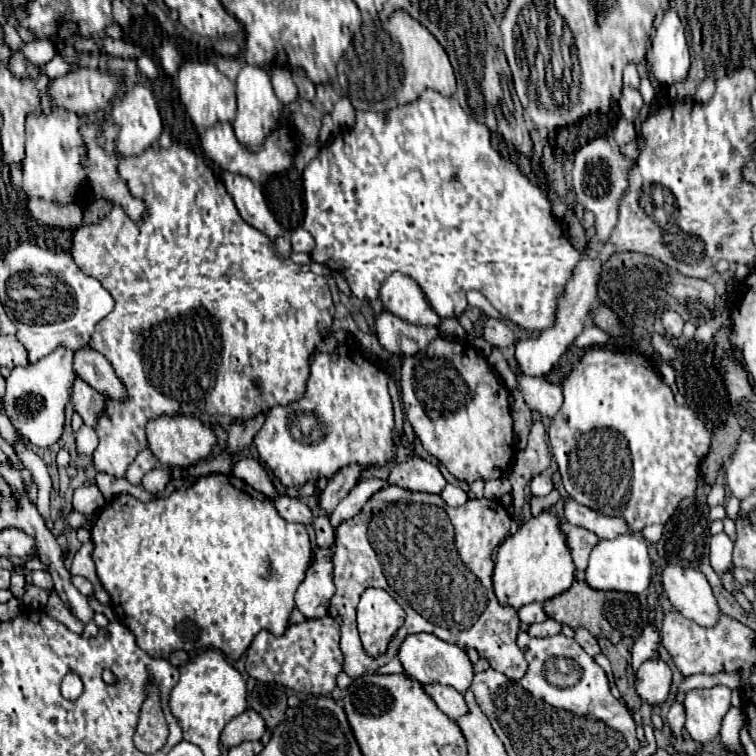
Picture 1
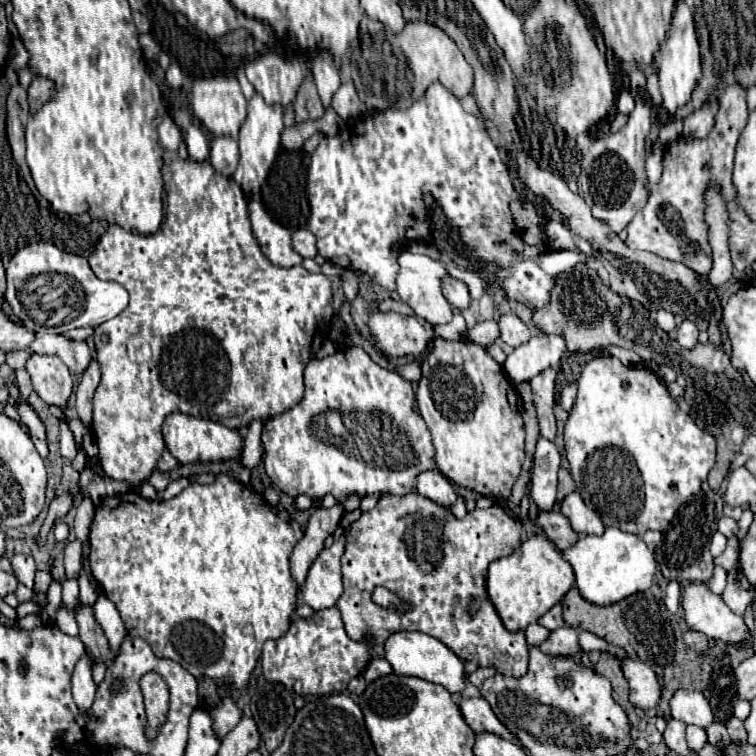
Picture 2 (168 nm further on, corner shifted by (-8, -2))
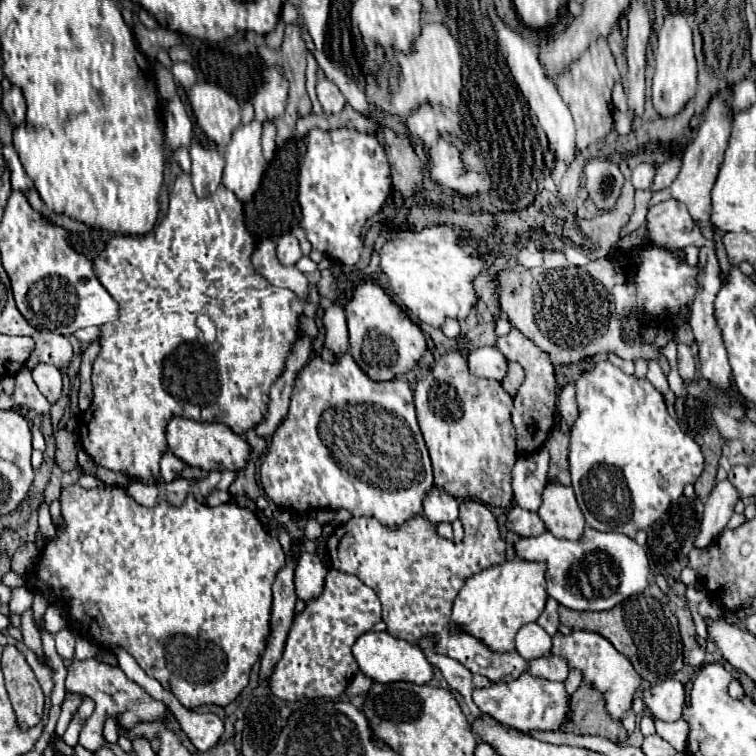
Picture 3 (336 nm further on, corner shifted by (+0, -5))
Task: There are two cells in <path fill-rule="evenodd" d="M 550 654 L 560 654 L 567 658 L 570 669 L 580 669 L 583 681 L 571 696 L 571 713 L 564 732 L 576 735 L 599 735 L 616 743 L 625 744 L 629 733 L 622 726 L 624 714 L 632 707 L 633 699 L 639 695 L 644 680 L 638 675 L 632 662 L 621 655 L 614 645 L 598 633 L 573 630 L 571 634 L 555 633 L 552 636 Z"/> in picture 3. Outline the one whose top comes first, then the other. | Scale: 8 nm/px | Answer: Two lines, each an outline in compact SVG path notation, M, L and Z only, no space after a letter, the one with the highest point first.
M573 630L571 634L555 633L552 636L552 650L550 654L560 654L567 658L570 669L580 669L583 681L591 683L598 691L604 694L608 713L612 718L621 720L624 714L632 707L633 699L639 695L640 685L645 685L644 680L638 675L632 662L621 655L614 645L598 633Z
M582 681L571 696L571 713L563 731L576 735L599 735L621 744L625 744L629 736L622 721L608 713L604 694L587 681Z

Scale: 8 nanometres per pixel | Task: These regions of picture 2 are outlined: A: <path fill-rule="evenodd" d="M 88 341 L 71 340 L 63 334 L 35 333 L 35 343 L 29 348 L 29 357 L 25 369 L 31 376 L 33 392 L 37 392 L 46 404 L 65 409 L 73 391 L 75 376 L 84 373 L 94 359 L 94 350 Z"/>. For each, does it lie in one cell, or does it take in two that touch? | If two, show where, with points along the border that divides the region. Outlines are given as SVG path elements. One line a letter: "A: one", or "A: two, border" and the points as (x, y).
A: two, border (30, 352), (54, 354), (74, 377)

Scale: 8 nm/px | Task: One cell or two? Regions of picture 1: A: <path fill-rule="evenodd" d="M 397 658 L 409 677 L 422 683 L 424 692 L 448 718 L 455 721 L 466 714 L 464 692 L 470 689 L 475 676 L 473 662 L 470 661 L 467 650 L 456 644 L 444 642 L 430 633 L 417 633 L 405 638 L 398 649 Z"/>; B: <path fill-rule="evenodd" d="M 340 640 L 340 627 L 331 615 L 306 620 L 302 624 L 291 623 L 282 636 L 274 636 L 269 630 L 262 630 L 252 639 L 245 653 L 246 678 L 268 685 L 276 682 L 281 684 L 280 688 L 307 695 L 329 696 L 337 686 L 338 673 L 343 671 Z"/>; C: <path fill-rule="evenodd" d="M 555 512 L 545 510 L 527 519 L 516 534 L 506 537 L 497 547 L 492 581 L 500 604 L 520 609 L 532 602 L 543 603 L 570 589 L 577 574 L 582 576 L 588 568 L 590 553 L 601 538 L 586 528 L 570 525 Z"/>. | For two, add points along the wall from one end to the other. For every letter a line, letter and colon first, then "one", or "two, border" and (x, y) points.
A: two, border (422, 684), (428, 682), (442, 683), (453, 687), (463, 695)
B: one
C: two, border (562, 520), (560, 522), (561, 530), (577, 573)

